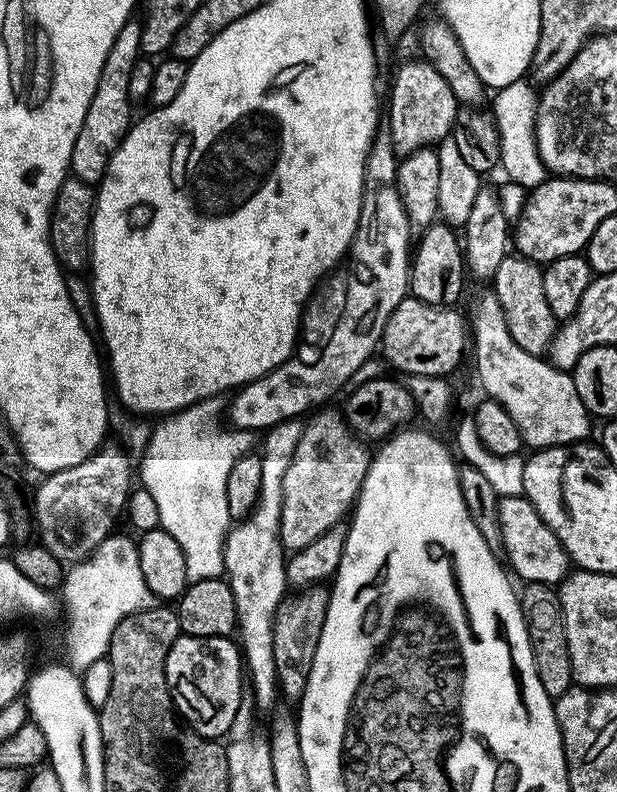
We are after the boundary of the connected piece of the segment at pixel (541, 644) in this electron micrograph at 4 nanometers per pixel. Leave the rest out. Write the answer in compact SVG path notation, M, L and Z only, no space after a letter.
M531 582L523 585L519 593L520 609L524 615L524 625L530 638L530 646L534 654L534 666L538 674L538 682L542 682L542 690L550 697L566 694L573 687L572 663L570 662L570 650L566 638L566 626L564 615L560 605L560 593L550 584L533 584Z

